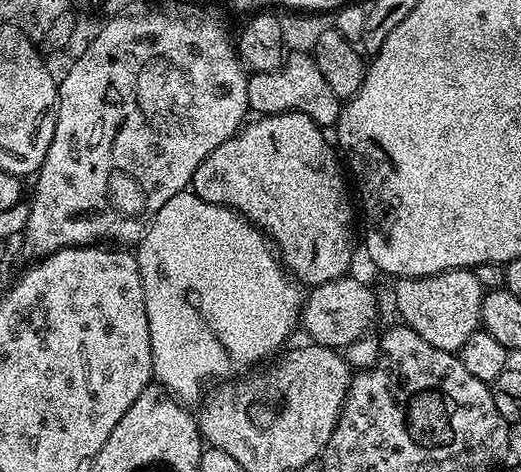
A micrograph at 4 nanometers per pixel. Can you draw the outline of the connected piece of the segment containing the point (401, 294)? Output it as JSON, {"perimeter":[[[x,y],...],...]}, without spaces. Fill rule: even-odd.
{"perimeter":[[[470,269],[441,271],[435,275],[425,275],[419,279],[400,279],[394,287],[394,307],[405,326],[410,327],[428,345],[436,345],[436,349],[461,352],[462,346],[472,337],[472,333],[480,330],[482,318],[480,305],[484,294],[484,286]]]}

